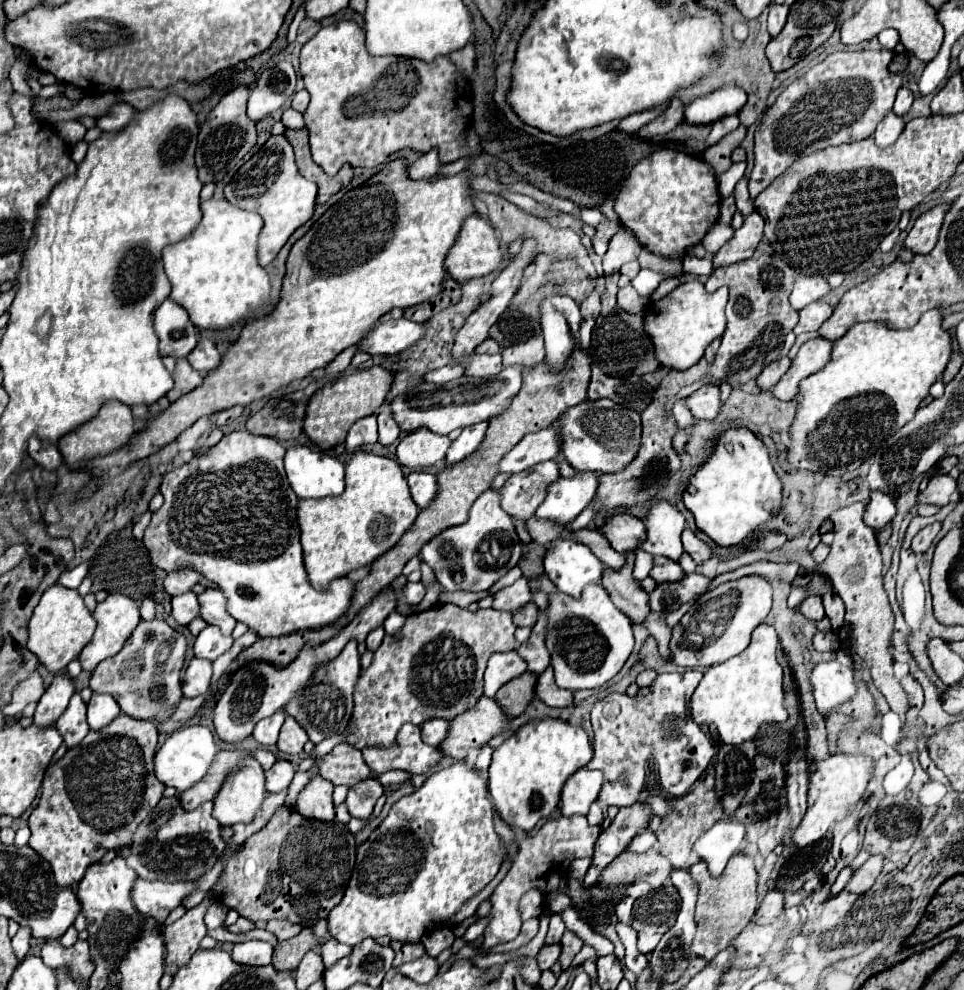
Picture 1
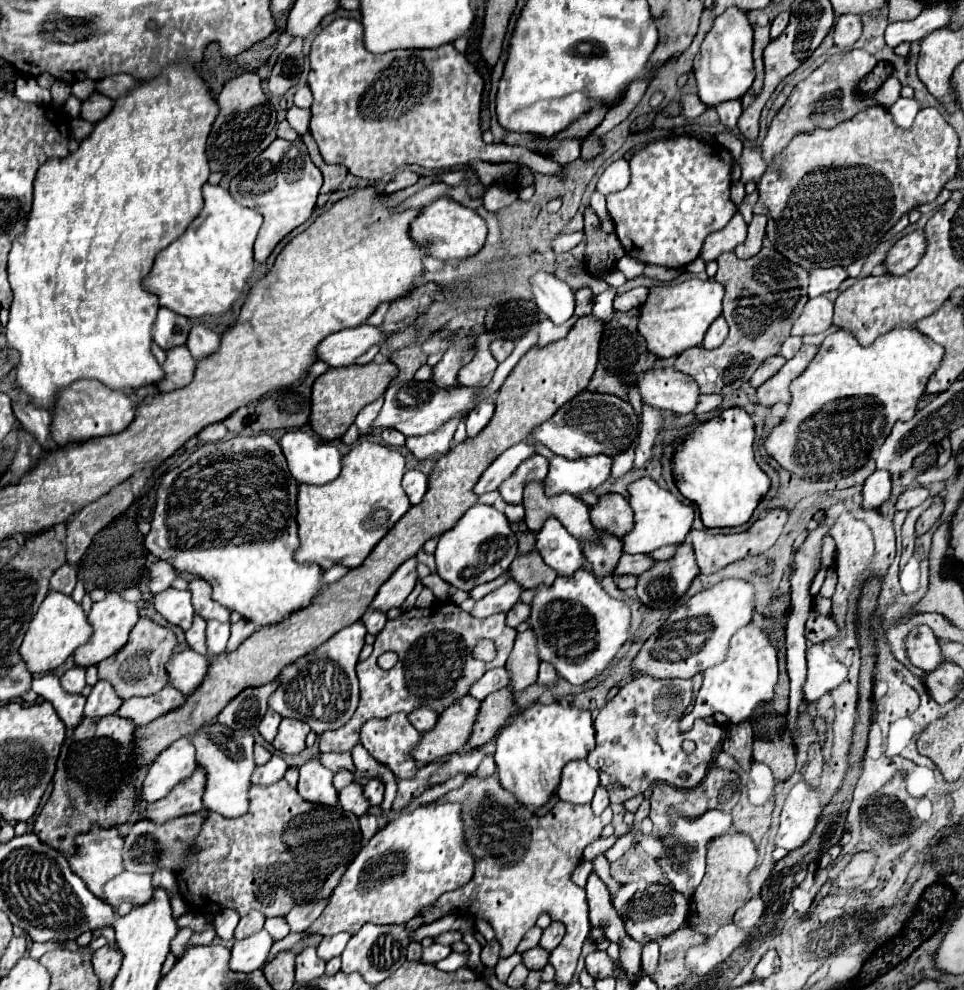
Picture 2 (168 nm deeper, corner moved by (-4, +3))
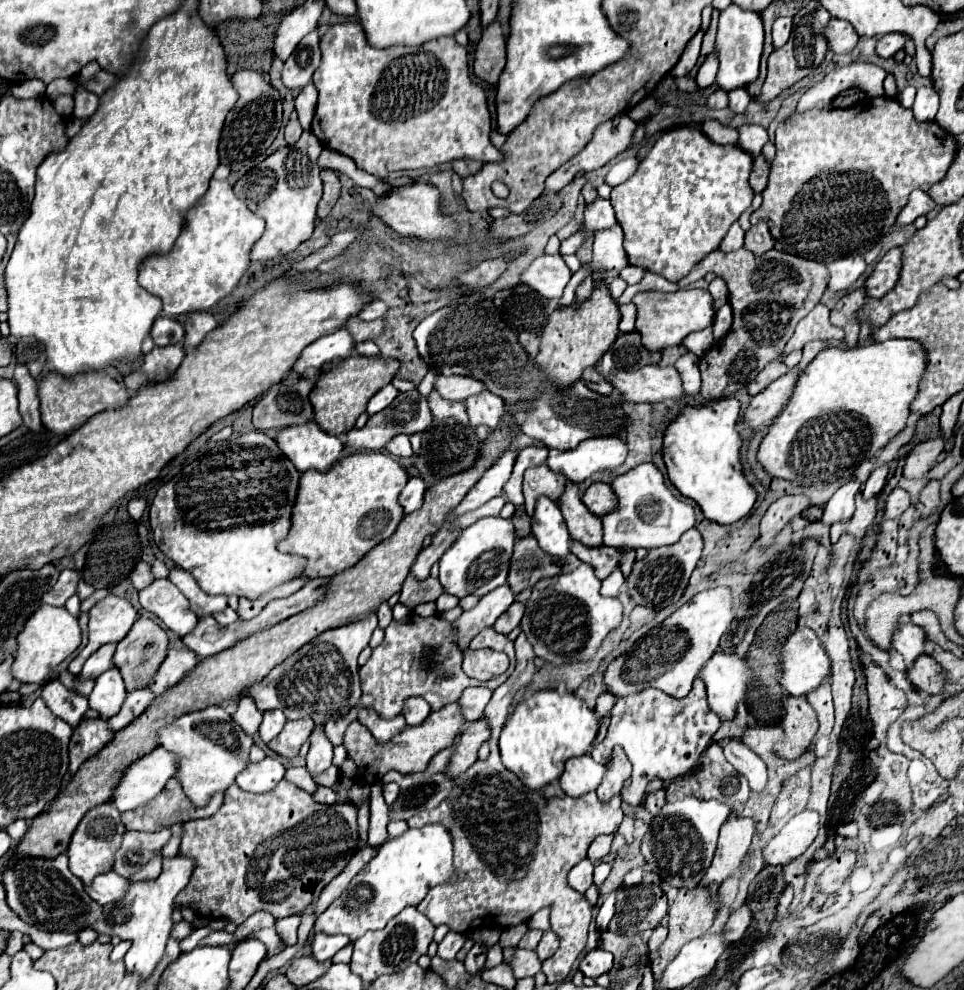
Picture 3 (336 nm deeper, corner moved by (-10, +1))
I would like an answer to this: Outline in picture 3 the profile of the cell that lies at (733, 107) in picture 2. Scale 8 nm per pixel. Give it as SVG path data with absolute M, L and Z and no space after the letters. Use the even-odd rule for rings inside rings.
M737 88L737 90L729 92L729 108L735 114L741 114L747 108L749 100L751 100L751 96L749 96L749 92L745 88Z

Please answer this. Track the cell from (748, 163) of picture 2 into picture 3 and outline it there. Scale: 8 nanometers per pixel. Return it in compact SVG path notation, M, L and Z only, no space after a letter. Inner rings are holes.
M747 124L739 128L739 148L745 150L747 154L751 154L753 158L757 158L763 150L763 146L769 142L767 130L755 124Z

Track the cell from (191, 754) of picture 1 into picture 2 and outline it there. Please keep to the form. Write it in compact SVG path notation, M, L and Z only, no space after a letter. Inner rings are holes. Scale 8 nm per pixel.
M189 736L175 740L167 750L163 750L151 764L147 778L143 780L143 786L137 794L139 802L155 802L167 792L191 776L191 772L197 768L195 762L195 746L191 744Z

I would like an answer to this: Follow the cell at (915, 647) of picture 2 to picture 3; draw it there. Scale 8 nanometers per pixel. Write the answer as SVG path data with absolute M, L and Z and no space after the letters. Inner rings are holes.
M915 624L897 626L893 634L893 646L905 658L907 666L911 666L921 654L925 654L925 642L927 642L925 630Z

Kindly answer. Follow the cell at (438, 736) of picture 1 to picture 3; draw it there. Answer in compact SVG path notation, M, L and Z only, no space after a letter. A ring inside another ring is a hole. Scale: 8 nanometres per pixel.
M409 698L405 702L405 708L403 708L403 716L407 720L407 726L419 726L423 724L423 720L429 716L429 704L423 700L423 698Z

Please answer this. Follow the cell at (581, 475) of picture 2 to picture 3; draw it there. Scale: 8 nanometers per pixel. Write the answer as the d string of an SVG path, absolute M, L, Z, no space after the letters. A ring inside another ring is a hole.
M591 438L581 442L575 450L549 450L547 464L553 472L565 474L567 480L579 484L595 472L615 470L625 462L627 446L619 438Z

